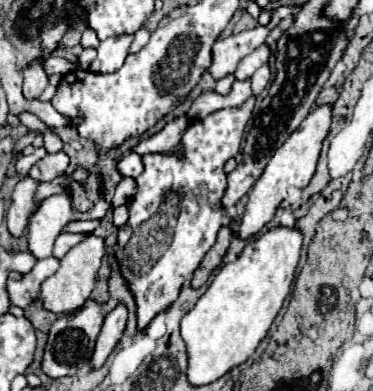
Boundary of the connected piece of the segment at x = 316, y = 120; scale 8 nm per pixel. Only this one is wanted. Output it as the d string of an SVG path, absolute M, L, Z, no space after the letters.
M330 104L316 106L302 120L302 124L290 134L290 138L274 152L272 160L264 168L264 174L254 184L254 188L248 192L246 212L244 212L244 218L242 218L242 226L238 230L240 238L254 236L256 232L260 232L260 228L264 224L268 224L274 218L274 212L276 212L278 204L288 196L288 188L292 188L292 186L296 186L296 188L308 186L310 178L314 176L316 164L318 164L322 142L324 142L324 138L330 132L330 124L332 124L332 106Z

